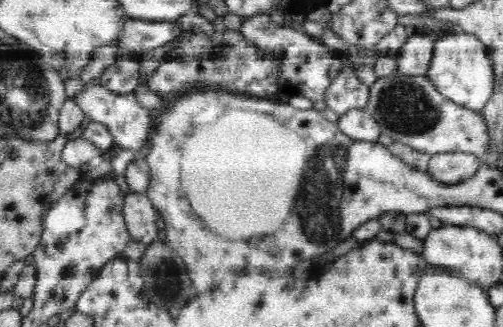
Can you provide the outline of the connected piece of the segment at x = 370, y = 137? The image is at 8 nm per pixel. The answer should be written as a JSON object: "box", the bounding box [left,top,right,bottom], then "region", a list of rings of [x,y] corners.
{"box":[336,108,381,142],"region":[[[352,108],[336,123],[343,134],[357,141],[375,142],[381,134],[379,123],[364,108]]]}

